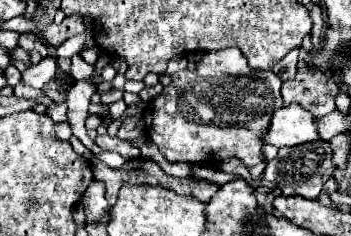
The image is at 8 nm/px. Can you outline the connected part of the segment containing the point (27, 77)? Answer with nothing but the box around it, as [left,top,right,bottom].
[22,56,56,88]

